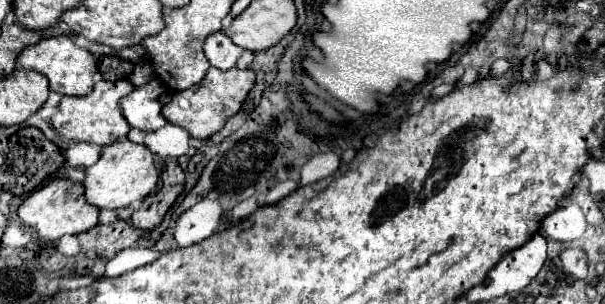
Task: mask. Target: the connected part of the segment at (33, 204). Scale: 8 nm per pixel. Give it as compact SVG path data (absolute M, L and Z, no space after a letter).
M53 178L49 184L33 192L17 210L19 220L33 228L37 236L45 242L55 242L65 234L81 234L99 224L99 210L87 204L83 198L83 186L79 182L71 182L67 178Z

